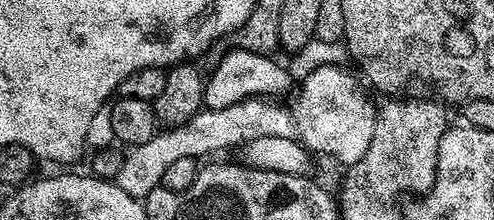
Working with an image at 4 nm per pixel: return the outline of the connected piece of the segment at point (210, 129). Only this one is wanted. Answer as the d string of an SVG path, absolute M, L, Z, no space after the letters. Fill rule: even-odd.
M334 63L311 71L309 77L298 84L297 100L291 105L283 105L269 97L252 97L225 109L204 108L187 123L166 128L147 143L132 146L124 154L121 172L115 182L119 188L123 183L151 183L155 189L162 184L170 164L178 158L203 159L205 155L243 143L250 145L263 137L291 139L314 154L323 153L335 157L343 165L350 165L367 153L378 114L362 86L364 84L356 74L351 75ZM139 171L143 171L143 179L131 179L131 175L139 175Z

